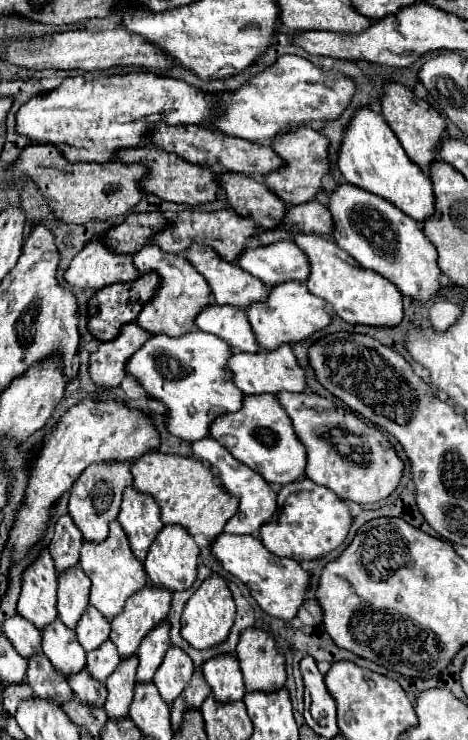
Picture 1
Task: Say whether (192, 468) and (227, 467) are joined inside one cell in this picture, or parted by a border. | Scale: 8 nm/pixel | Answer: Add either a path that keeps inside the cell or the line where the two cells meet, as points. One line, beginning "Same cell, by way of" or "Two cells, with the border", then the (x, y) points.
Two cells, with the border (193, 456), (209, 463), (216, 472), (216, 475), (218, 475), (225, 490), (229, 494), (238, 496), (239, 507), (237, 513), (226, 523), (224, 532)

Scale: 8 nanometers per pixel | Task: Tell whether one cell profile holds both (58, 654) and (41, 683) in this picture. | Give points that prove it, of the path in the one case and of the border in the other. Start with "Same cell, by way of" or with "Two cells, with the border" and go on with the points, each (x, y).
Two cells, with the border (41, 652), (44, 652), (50, 663), (60, 673), (67, 676)

